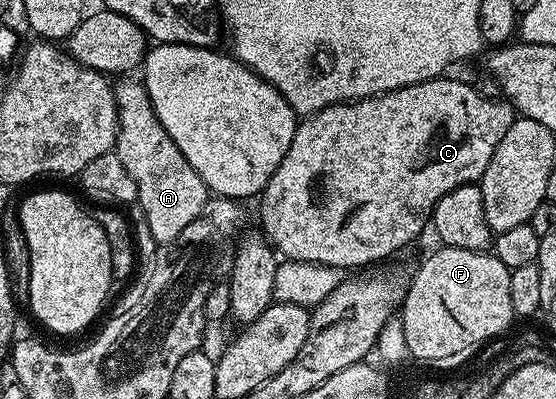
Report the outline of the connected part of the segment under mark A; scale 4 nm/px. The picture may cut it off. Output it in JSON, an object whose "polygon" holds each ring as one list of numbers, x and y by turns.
{"polygon":[[121,78,116,81,113,97,117,107,117,147,115,149,119,162,123,162,127,174,135,178,137,187,137,204,147,218,147,226,151,226,151,235,158,246,169,244,203,210,203,206,211,198,211,193,203,178,195,174,191,162,183,158,183,150,171,142,167,130,163,130,163,122,155,114,151,106,151,98,147,94,144,83,140,79]]}

